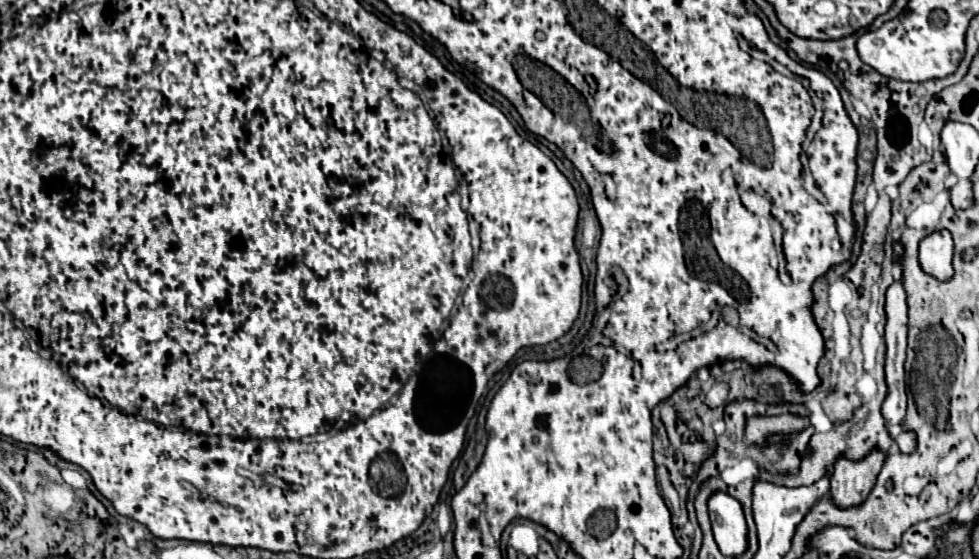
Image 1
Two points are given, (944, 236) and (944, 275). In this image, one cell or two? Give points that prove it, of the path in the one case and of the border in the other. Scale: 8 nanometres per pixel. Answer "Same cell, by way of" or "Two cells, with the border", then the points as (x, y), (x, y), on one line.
Same cell, by way of (945, 255)

